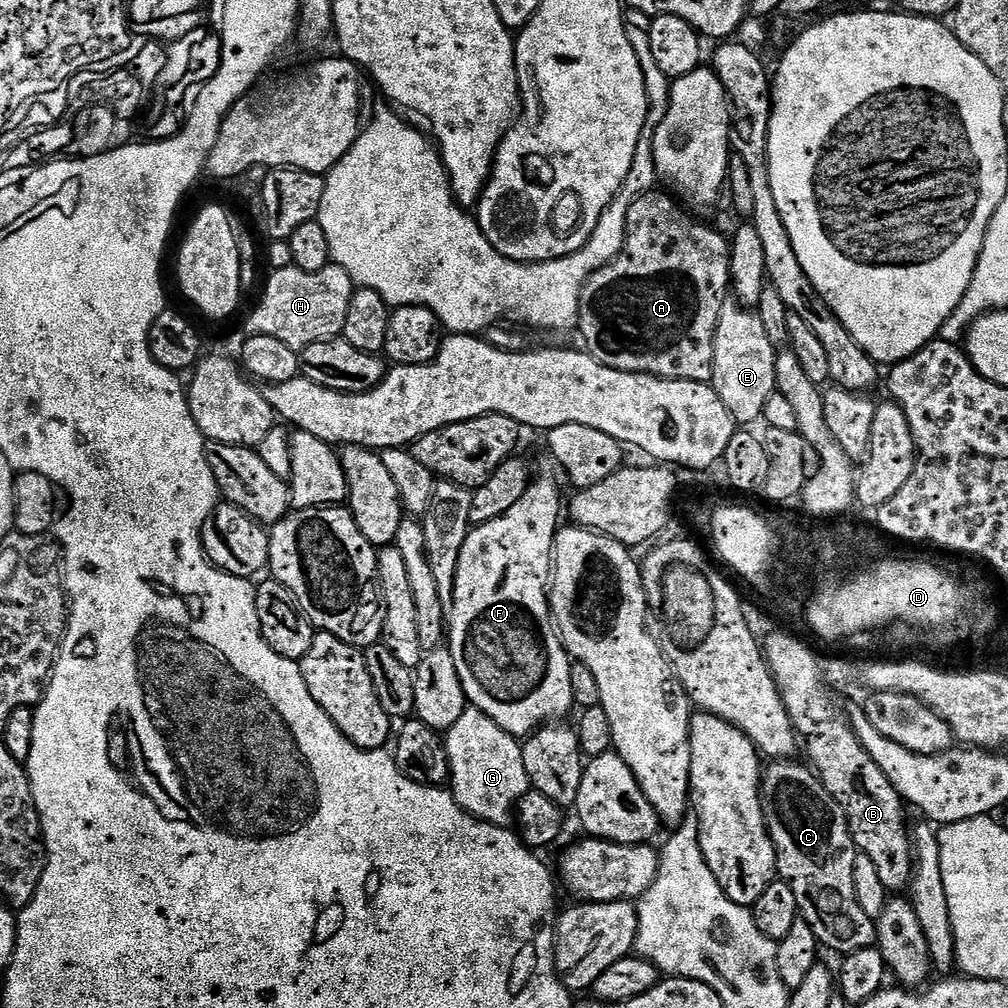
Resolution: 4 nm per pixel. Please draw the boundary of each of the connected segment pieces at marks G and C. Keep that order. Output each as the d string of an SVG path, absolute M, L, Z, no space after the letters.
M469 706L462 718L446 733L448 761L450 762L450 791L452 797L463 806L471 816L477 816L488 824L508 826L513 823L517 802L530 790L526 766L522 763L522 744L517 737L510 735L498 722L494 722L482 710Z
M780 758L763 769L760 786L760 803L764 805L764 824L772 839L776 851L776 870L779 879L784 880L794 890L794 898L798 901L800 919L814 930L817 945L829 948L832 952L847 954L854 950L866 950L876 943L876 921L858 906L858 898L854 894L854 862L858 855L856 843L848 829L848 819L834 802L834 798L824 788L811 767L803 763L795 764L792 758Z

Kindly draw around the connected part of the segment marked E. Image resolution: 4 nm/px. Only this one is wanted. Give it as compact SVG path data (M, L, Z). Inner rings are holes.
M735 302L724 303L716 323L710 383L737 425L752 426L755 420L763 417L766 398L776 391L774 366L777 351L770 338L766 338L762 318L758 318L755 311L742 308Z

